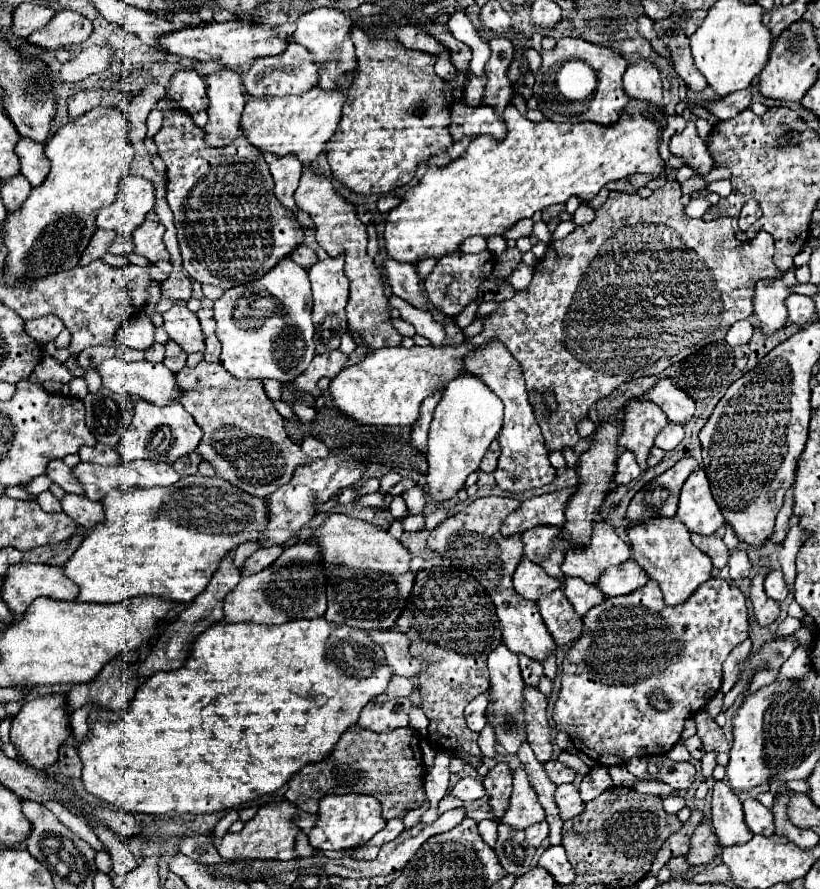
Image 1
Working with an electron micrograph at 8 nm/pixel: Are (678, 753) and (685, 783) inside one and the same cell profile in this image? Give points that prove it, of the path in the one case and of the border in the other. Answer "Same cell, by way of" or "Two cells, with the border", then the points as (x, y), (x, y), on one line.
Two cells, with the border (664, 756), (668, 757), (672, 761), (676, 761), (677, 763), (689, 762)

